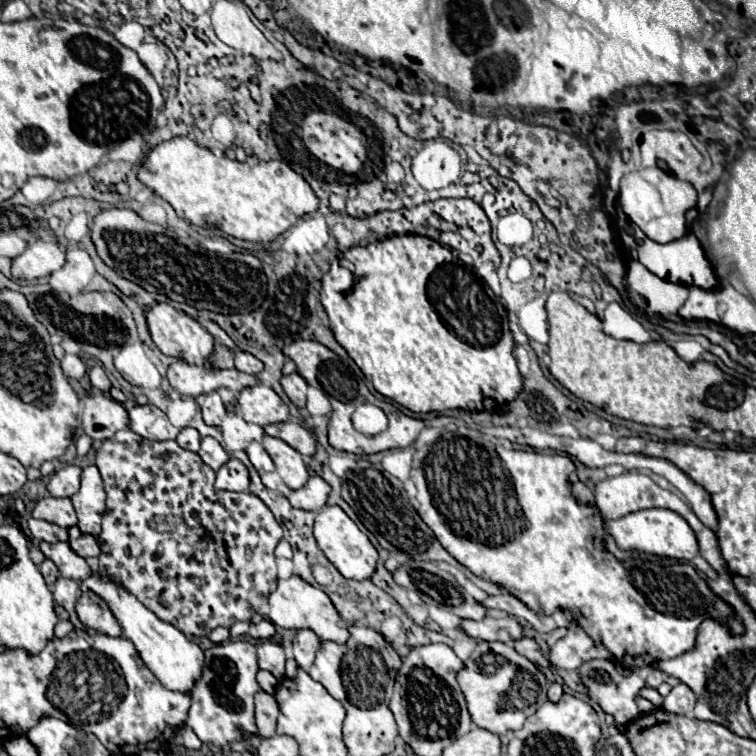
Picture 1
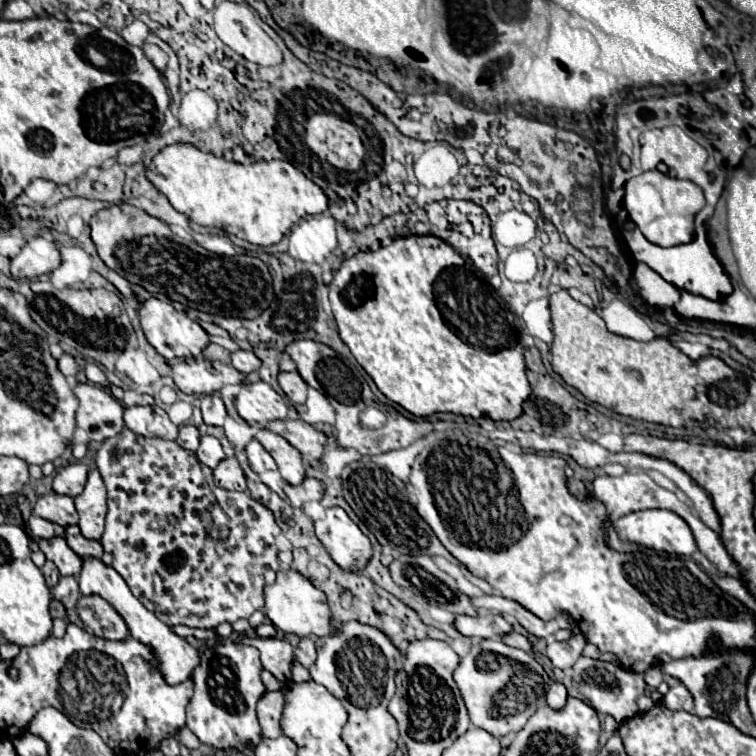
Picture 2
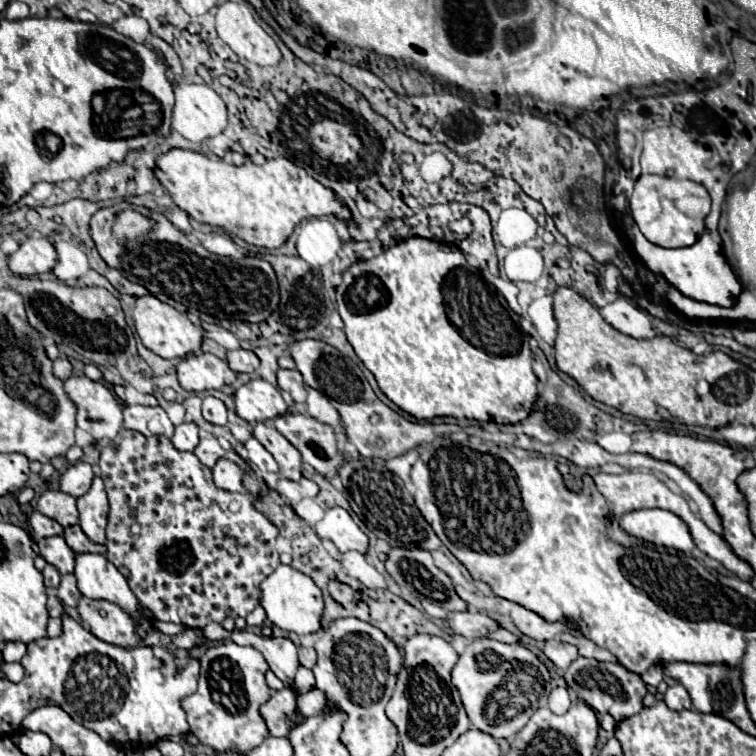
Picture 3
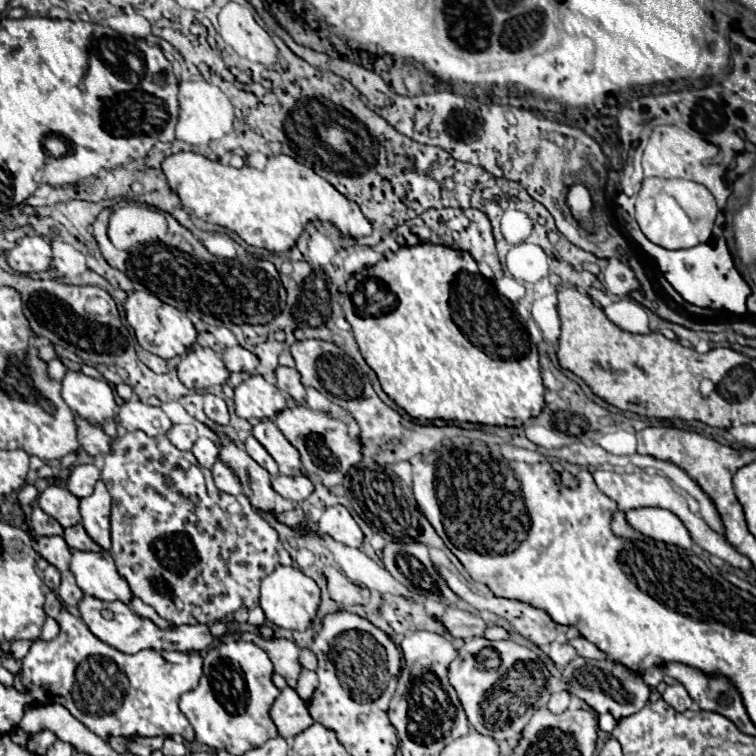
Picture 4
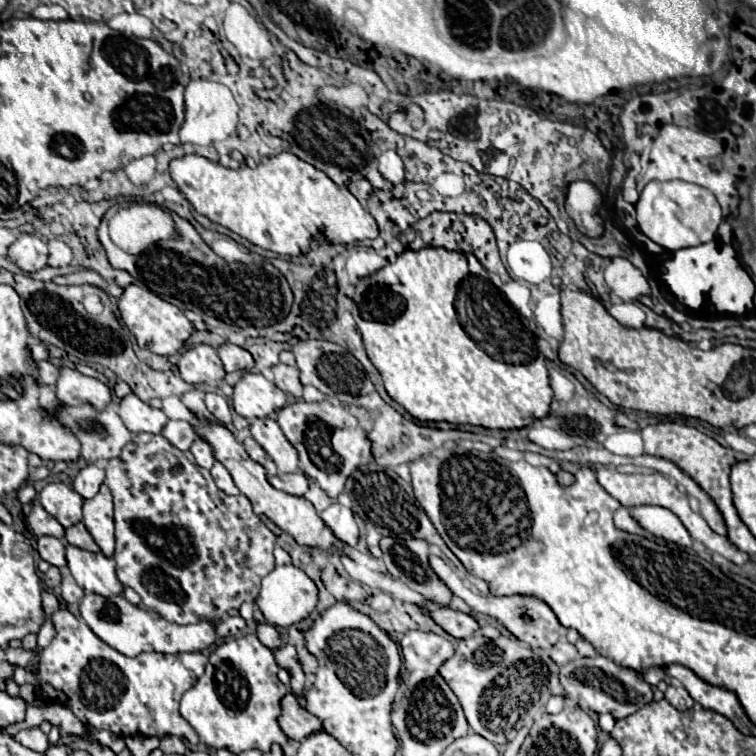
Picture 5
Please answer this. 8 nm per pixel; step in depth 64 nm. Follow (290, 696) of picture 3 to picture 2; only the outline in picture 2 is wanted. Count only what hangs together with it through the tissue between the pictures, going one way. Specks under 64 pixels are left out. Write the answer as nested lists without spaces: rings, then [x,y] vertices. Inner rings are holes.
[[[266,692],[258,702],[258,720],[262,726],[262,734],[266,738],[276,738],[282,734],[280,716],[284,708],[284,692]]]

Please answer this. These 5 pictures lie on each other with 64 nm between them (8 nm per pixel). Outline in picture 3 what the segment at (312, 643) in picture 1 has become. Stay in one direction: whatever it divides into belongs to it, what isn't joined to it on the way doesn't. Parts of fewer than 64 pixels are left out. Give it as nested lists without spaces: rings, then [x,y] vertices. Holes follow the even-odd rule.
[[[298,648],[298,660],[300,660],[300,664],[302,666],[306,666],[306,668],[314,668],[314,664],[316,664],[316,652],[314,652],[314,648]]]

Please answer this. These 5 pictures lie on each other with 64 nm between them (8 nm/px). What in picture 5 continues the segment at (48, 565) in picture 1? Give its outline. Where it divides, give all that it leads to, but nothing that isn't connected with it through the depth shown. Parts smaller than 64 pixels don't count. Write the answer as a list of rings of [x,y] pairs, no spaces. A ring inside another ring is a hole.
[[[50,566],[50,570],[44,574],[44,584],[48,590],[56,590],[60,586],[60,570],[56,566]]]

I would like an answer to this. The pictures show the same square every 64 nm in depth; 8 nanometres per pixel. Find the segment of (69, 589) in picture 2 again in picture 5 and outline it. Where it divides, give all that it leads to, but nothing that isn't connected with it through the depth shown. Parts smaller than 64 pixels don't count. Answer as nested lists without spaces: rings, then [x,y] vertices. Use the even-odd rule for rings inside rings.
[[[62,570],[62,598],[64,598],[64,602],[72,604],[72,602],[78,602],[82,596],[84,596],[84,588],[80,588],[76,584],[76,580],[72,578],[72,574],[68,570]]]

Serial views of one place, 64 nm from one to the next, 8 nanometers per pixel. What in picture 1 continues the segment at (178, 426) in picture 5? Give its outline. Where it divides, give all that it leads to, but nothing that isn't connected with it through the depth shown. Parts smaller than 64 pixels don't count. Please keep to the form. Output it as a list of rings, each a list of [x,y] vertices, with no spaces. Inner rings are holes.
[[[182,428],[176,442],[186,448],[186,450],[192,450],[192,452],[198,452],[200,448],[200,434],[196,428]]]

